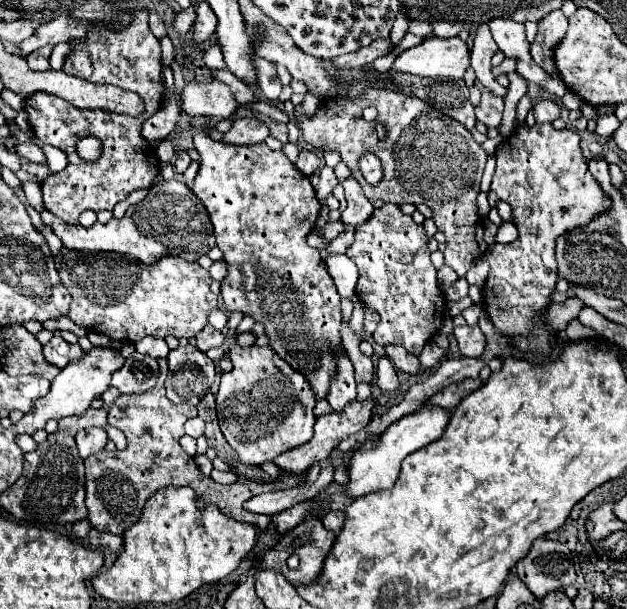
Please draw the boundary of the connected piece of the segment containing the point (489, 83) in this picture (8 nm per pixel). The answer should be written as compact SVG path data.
M479 25L477 27L477 35L473 39L473 49L471 49L471 67L473 67L477 79L479 79L479 83L483 87L487 87L491 93L495 93L495 95L505 99L507 89L501 87L497 83L497 79L493 77L493 73L491 73L491 69L493 69L491 57L493 57L495 51L497 51L497 45L495 45L491 33L489 33L489 27L487 25Z

